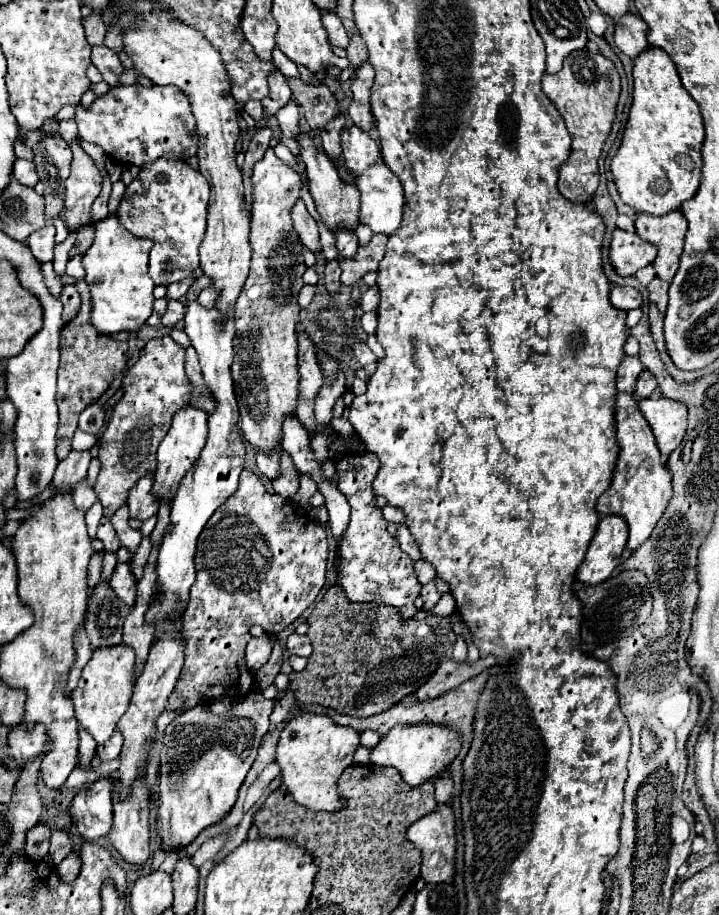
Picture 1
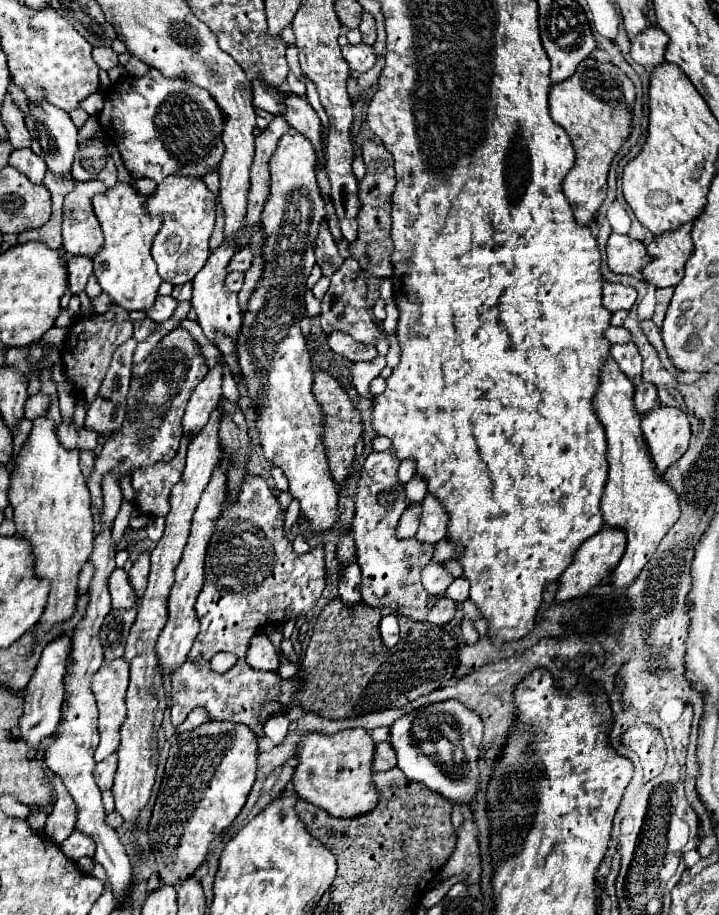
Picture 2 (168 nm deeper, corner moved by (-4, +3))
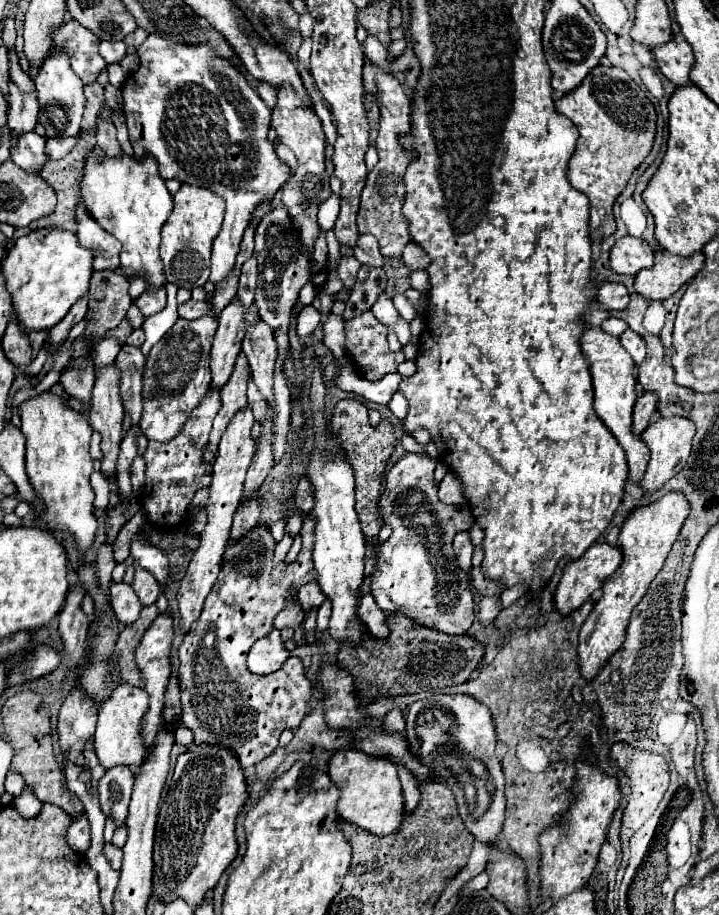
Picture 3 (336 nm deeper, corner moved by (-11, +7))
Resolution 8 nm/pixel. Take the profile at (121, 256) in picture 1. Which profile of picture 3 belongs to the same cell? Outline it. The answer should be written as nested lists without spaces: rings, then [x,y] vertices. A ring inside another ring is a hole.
[[[93,148],[83,170],[81,198],[101,228],[123,244],[121,274],[127,280],[145,276],[149,288],[161,288],[165,284],[165,274],[157,248],[161,242],[161,228],[173,208],[173,196],[157,172],[155,160],[139,162],[125,154],[121,154],[121,158],[105,158],[101,150]]]

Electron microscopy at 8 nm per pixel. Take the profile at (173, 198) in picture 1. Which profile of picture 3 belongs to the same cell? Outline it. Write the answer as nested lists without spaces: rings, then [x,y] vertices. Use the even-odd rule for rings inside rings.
[[[181,184],[179,192],[173,196],[173,210],[161,230],[161,260],[165,264],[163,272],[167,282],[177,284],[179,288],[195,288],[203,286],[209,276],[209,258],[211,258],[211,244],[219,234],[221,222],[225,212],[225,200],[213,194],[207,188]]]

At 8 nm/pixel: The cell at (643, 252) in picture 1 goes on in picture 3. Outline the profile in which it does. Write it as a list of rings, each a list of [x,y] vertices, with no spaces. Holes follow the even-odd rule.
[[[623,236],[611,248],[611,270],[617,274],[637,274],[653,266],[653,250],[643,238]]]

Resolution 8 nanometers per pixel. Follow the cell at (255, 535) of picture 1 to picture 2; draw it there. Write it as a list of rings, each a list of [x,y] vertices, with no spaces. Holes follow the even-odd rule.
[[[246,476],[238,502],[226,502],[222,518],[216,524],[216,532],[208,546],[206,554],[206,582],[196,600],[196,616],[200,622],[200,632],[194,640],[192,650],[188,652],[186,662],[172,672],[172,724],[182,724],[188,714],[202,706],[208,712],[208,720],[230,720],[234,724],[244,724],[256,732],[258,738],[264,736],[264,724],[278,714],[288,714],[296,706],[296,694],[302,688],[302,682],[296,678],[280,678],[278,672],[258,672],[246,664],[246,648],[250,638],[262,630],[268,622],[288,622],[292,616],[302,616],[320,598],[326,586],[324,574],[324,554],[322,548],[316,548],[308,554],[296,554],[292,544],[284,538],[282,532],[282,514],[278,498],[272,494],[264,478]],[[218,652],[230,652],[238,658],[236,666],[228,672],[218,674],[210,668],[210,660]]]

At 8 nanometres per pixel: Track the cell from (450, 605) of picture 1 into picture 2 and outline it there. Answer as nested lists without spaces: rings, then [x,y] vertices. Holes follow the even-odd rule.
[[[392,450],[374,452],[368,456],[358,480],[354,544],[358,550],[358,566],[362,570],[362,602],[372,608],[390,608],[410,620],[444,626],[454,618],[454,600],[442,596],[430,606],[430,594],[424,592],[420,582],[422,568],[432,560],[434,544],[424,544],[416,538],[396,538],[398,520],[410,506],[404,484],[398,480],[398,466],[400,460],[392,456]]]

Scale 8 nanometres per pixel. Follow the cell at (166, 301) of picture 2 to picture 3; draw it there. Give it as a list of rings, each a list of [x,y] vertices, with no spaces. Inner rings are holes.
[[[159,288],[155,292],[143,292],[139,298],[137,298],[137,306],[141,310],[141,314],[147,318],[147,316],[153,316],[157,312],[161,312],[167,304],[167,296],[165,296],[165,288]]]

